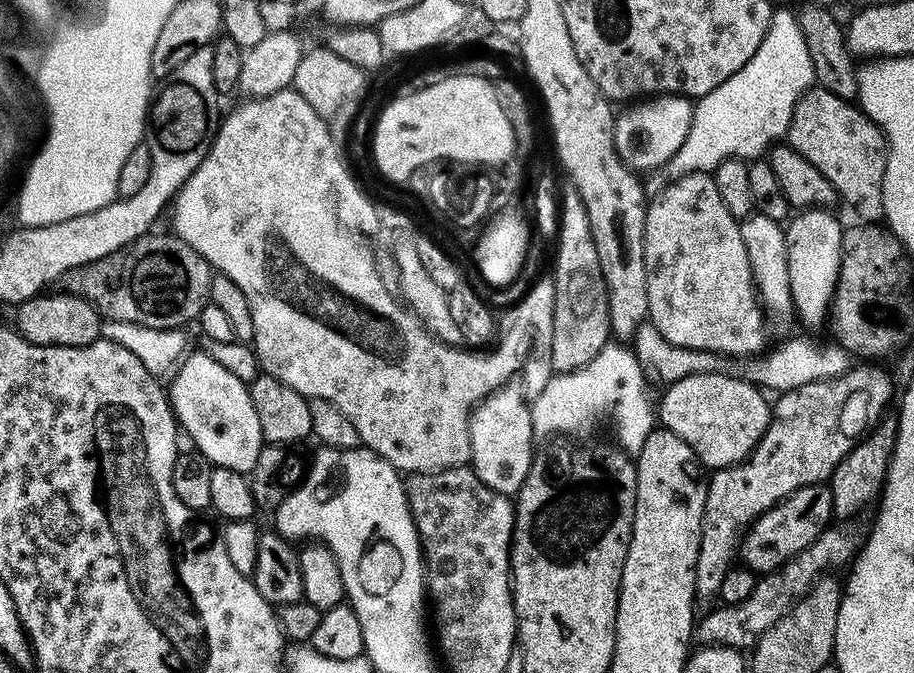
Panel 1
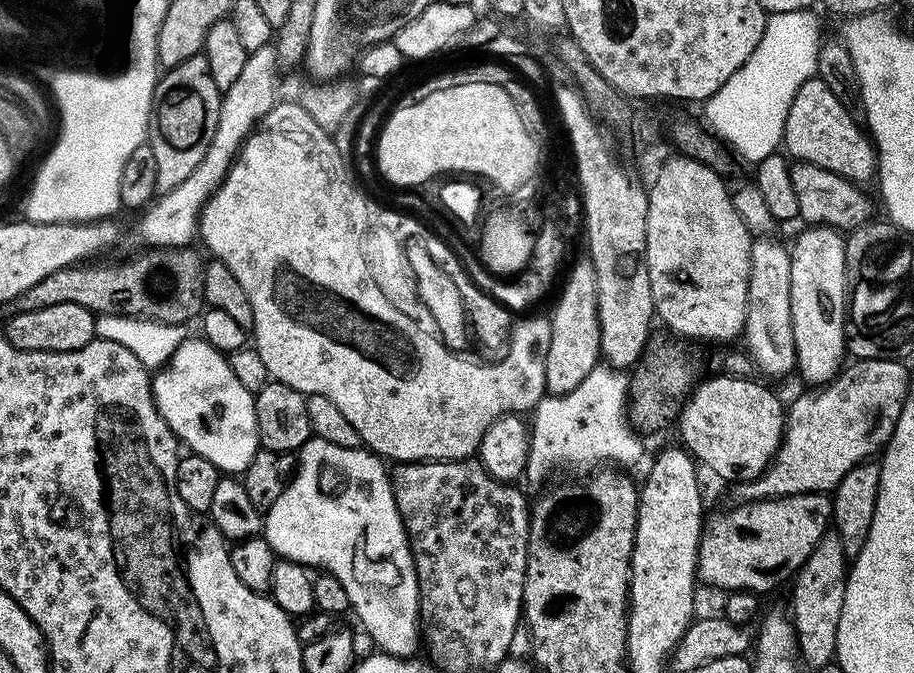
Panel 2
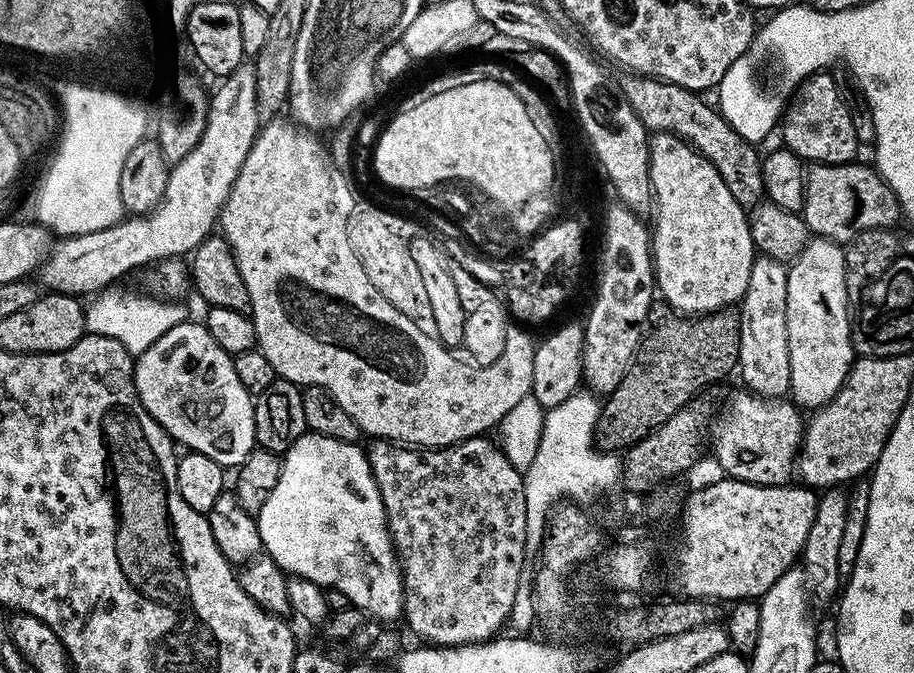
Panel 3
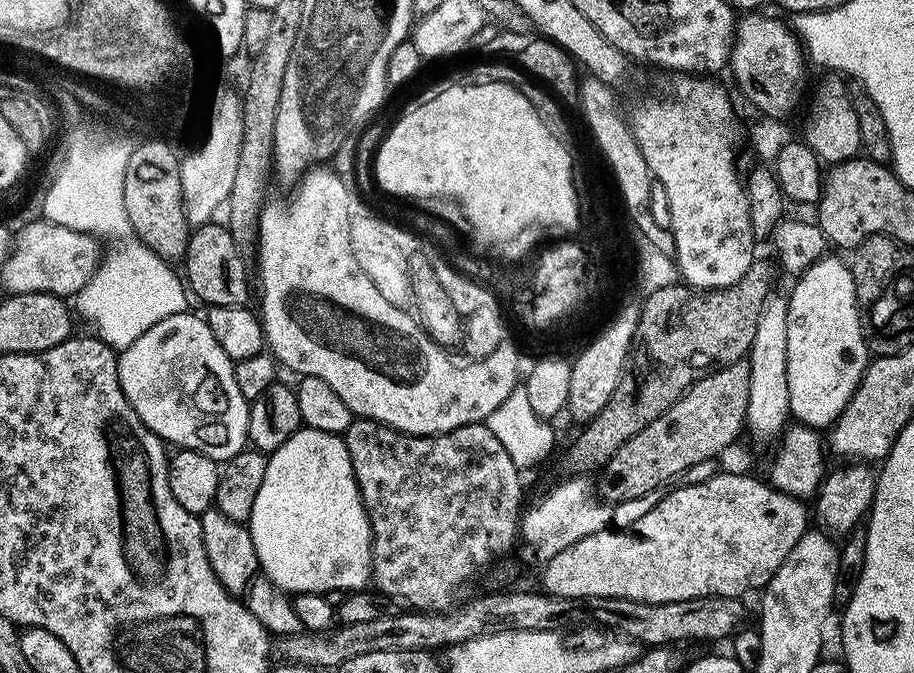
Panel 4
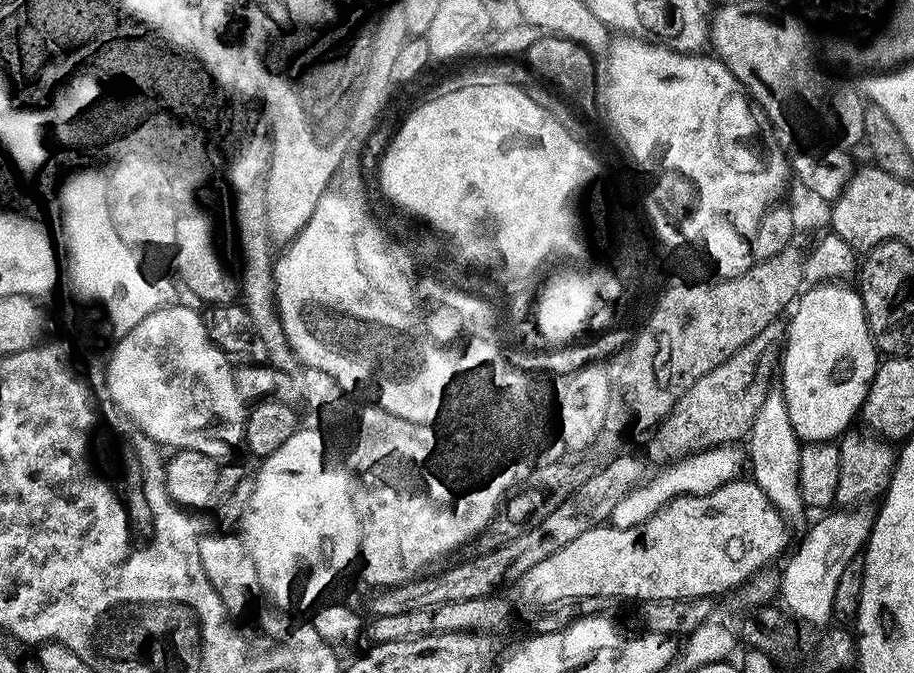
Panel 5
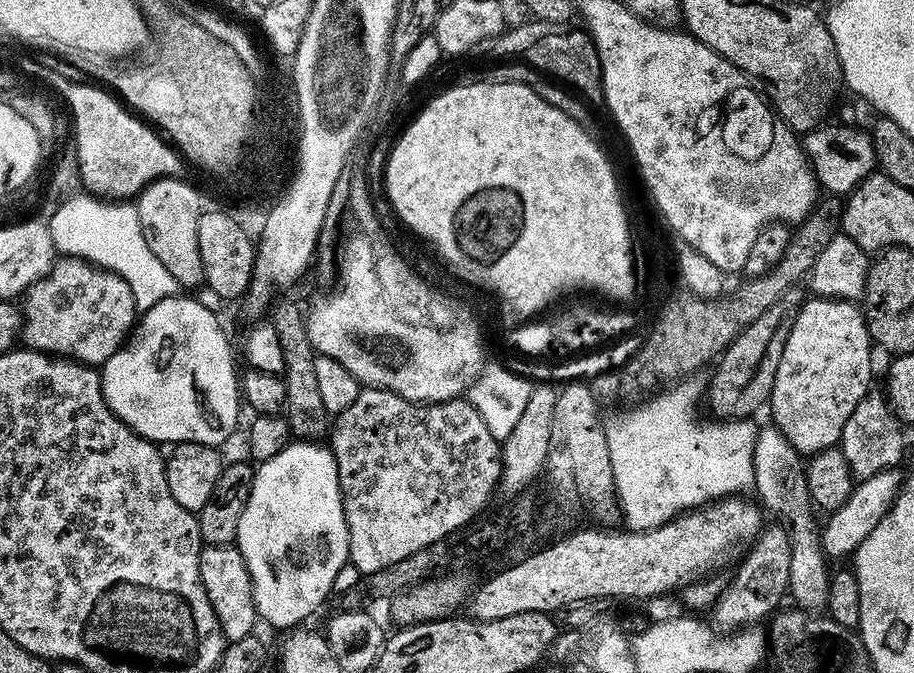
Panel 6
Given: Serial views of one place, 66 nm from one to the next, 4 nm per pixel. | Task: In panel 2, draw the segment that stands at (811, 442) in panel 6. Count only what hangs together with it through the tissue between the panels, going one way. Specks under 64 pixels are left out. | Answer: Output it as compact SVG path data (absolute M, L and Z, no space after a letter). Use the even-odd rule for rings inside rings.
M808 226L791 245L790 314L794 326L796 365L808 386L823 386L836 379L846 357L845 237L835 228Z

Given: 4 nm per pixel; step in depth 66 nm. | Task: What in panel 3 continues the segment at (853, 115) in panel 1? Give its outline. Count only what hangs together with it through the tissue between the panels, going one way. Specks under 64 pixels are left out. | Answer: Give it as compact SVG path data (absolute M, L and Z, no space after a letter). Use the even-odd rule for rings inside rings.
M815 73L798 84L794 90L794 100L789 110L787 107L782 120L783 145L801 160L812 164L851 163L857 157L857 150L860 150L857 134L854 133L851 110L843 101L841 88L838 88L830 74Z

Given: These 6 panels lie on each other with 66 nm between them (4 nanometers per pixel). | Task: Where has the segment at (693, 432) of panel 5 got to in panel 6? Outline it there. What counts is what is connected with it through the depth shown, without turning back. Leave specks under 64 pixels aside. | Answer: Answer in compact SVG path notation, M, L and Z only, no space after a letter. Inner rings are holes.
M799 287L787 288L768 310L758 314L758 318L746 325L724 349L715 365L716 373L708 384L708 392L706 388L706 404L708 400L717 417L748 418L753 415L751 412L756 412L763 404L765 407L769 403L786 338L790 338L790 330L798 318L800 305L806 299L805 289Z

